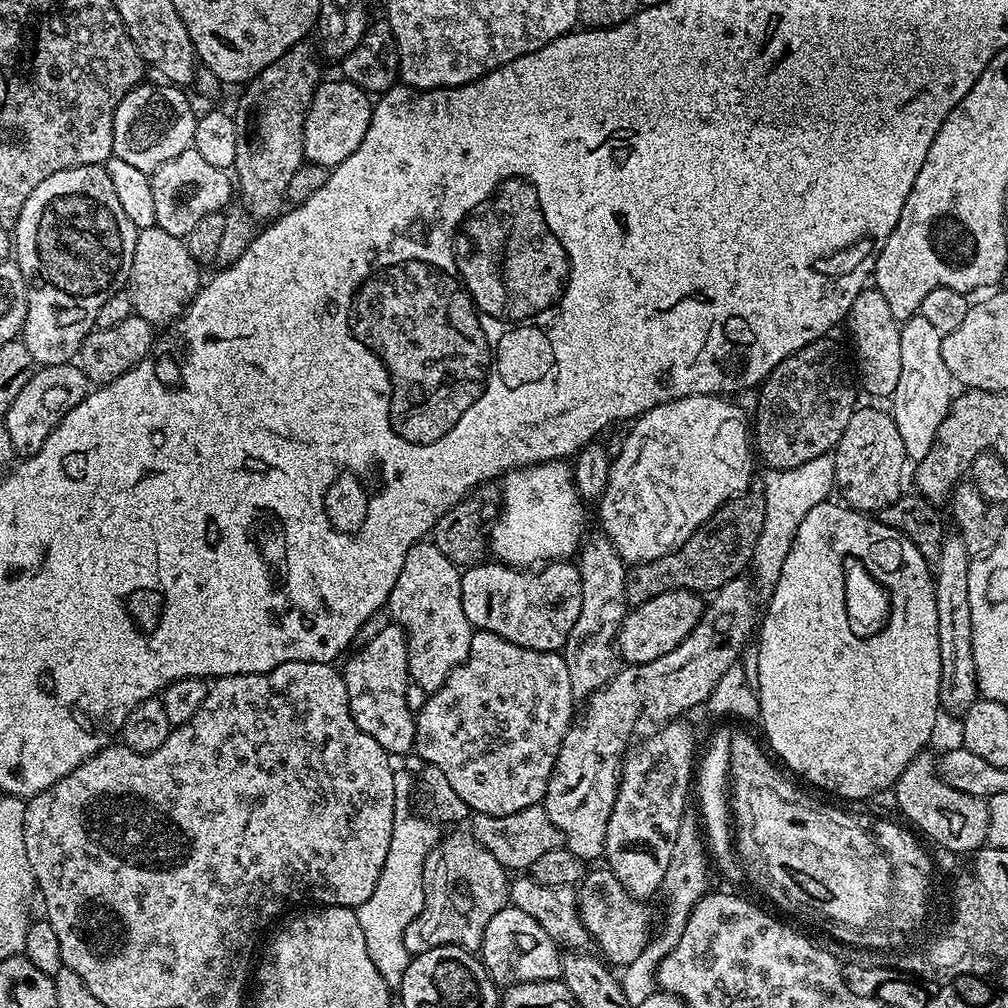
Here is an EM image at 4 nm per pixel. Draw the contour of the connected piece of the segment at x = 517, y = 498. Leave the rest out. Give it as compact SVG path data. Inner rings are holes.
M565 461L528 464L505 472L500 514L490 528L491 555L496 555L493 557L501 564L521 570L575 557L586 535L584 508L585 501L576 492L573 469Z

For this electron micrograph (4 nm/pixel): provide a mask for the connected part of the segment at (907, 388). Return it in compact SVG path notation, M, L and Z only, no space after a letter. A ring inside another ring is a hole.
M917 314L900 324L900 334L902 370L890 397L890 411L898 434L902 434L904 455L915 462L926 458L930 446L934 446L938 426L942 426L942 418L946 418L952 405L954 381L942 358L942 336L931 322Z

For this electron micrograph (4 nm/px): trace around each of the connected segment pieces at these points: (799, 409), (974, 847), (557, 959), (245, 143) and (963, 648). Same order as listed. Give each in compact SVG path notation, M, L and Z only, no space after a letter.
M821 338L819 340L815 340L814 342L810 342L806 346L802 346L802 350L798 350L794 354L790 354L788 357L786 357L785 360L782 362L778 362L778 366L774 366L774 370L769 374L769 376L764 379L764 383L759 385L758 393L760 392L760 397L756 400L756 420L754 416L754 448L755 451L764 458L765 462L768 463L767 467L769 469L775 470L778 468L797 468L798 466L802 466L802 462L810 462L814 458L818 458L819 456L827 456L829 453L835 449L835 446L837 442L842 438L842 434L846 430L846 425L850 423L850 418L856 413L856 409L858 407L858 401L856 401L856 394L858 395L858 384L857 381L854 379L854 368L853 365L850 363L849 357L846 355L844 357L844 352L842 349L840 349L840 344L836 340L832 340L833 338Z
M924 749L913 758L893 787L892 794L901 812L922 836L956 854L974 854L987 845L989 806L987 799L964 794L946 783L938 773L936 754Z
M511 906L498 910L498 914L490 918L490 926L486 926L478 955L497 986L559 980L562 977L564 962L561 945L550 938L550 934L546 934L546 930L542 930L530 914L522 914L522 910Z
M308 43L295 44L282 54L282 58L247 81L245 92L234 107L238 130L234 184L238 189L238 200L240 196L239 203L248 209L256 222L271 222L285 211L290 178L294 178L294 170L305 163L306 114L322 79L322 60L317 45Z
M958 534L945 535L940 557L934 561L934 583L936 585L936 605L938 606L938 646L942 658L940 671L940 707L945 713L963 714L978 699L976 687L976 667L972 661L972 619L970 618L970 566L973 557L966 550L966 542Z

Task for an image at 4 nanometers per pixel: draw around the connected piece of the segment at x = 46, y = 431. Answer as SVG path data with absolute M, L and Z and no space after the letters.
M75 362L37 367L26 382L26 386L22 386L18 398L10 402L10 410L2 413L2 423L6 426L6 430L10 430L12 449L24 458L35 454L42 446L42 442L46 442L53 426L67 412L74 410L78 402L87 398L89 391L90 381Z

